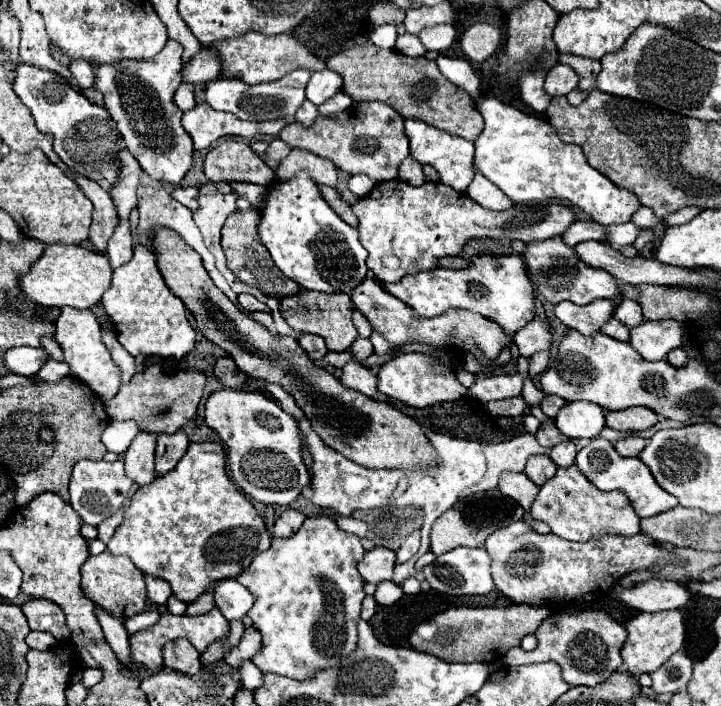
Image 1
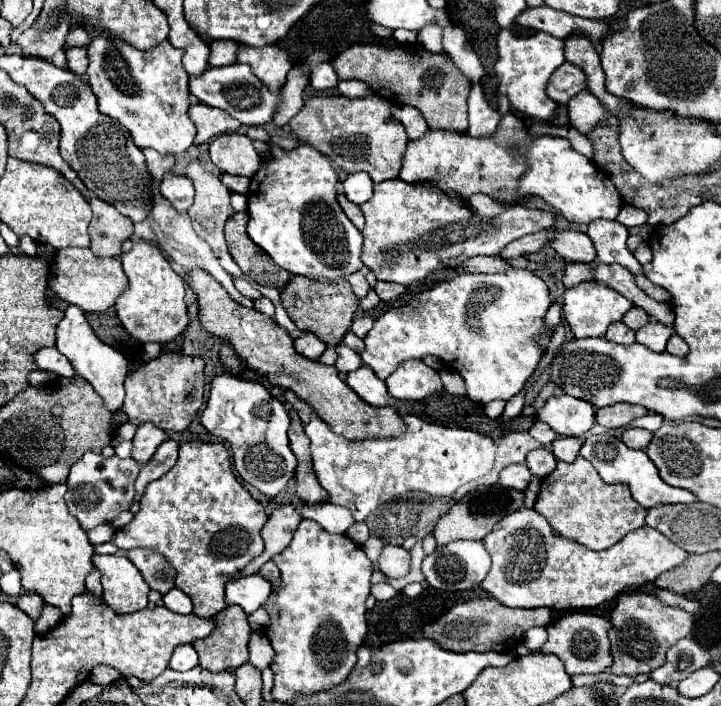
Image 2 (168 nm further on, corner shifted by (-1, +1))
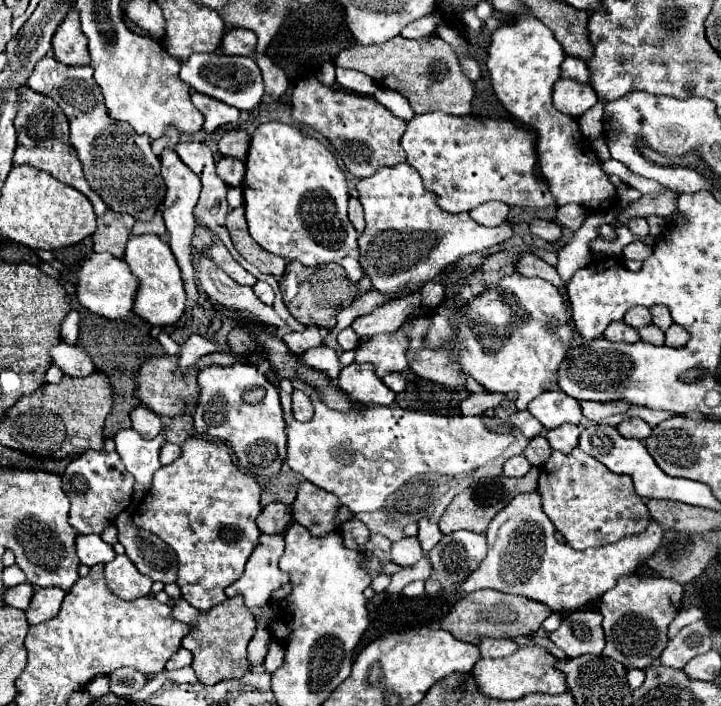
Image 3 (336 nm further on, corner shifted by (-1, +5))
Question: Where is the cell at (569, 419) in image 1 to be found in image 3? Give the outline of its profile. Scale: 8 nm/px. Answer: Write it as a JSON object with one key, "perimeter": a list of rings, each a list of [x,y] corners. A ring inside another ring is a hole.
{"perimeter":[[[547,391],[529,403],[529,413],[543,423],[545,429],[555,429],[563,423],[579,423],[583,417],[577,399],[563,391]]]}

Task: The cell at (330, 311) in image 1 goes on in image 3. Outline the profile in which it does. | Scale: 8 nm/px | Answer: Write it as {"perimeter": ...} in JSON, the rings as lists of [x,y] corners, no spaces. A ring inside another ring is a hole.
{"perimeter":[[[289,261],[285,275],[279,279],[279,289],[283,293],[283,301],[289,309],[289,313],[301,323],[301,325],[317,325],[325,329],[335,327],[335,315],[341,311],[341,305],[349,305],[349,301],[355,299],[357,295],[357,285],[349,281],[345,269],[337,263],[329,265],[315,265],[315,267],[305,267],[299,261]]]}

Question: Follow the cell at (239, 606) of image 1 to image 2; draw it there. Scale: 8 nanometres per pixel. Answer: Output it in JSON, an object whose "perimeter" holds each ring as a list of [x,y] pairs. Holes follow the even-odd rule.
{"perimeter":[[[253,573],[225,583],[225,605],[239,605],[245,613],[257,611],[269,597],[271,583]]]}

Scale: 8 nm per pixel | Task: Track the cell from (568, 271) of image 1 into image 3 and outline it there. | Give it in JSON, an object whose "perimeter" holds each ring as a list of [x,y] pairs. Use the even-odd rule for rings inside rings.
{"perimeter":[[[663,305],[651,307],[651,315],[653,315],[653,323],[655,323],[659,329],[663,329],[663,331],[667,331],[667,329],[673,325],[673,319],[671,319],[669,309],[663,307]]]}

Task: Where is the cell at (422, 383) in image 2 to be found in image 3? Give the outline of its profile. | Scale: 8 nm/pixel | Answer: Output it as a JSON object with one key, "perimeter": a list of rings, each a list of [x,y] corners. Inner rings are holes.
{"perimeter":[[[389,373],[389,375],[385,375],[385,377],[383,377],[383,383],[385,383],[391,391],[395,391],[395,393],[399,393],[399,391],[405,389],[405,379],[401,377],[401,373]]]}

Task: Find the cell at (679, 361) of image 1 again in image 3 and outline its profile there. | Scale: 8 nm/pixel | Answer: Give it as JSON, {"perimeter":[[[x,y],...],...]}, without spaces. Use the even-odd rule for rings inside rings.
{"perimeter":[[[675,323],[669,327],[669,331],[665,335],[667,335],[669,347],[683,347],[689,341],[689,333],[681,325],[675,325]]]}

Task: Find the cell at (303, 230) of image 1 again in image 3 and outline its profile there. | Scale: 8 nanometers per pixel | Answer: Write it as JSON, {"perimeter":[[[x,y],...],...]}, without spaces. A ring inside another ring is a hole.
{"perimeter":[[[281,121],[259,123],[245,161],[245,179],[243,179],[243,197],[245,197],[245,215],[249,223],[251,237],[269,253],[283,257],[285,261],[301,261],[303,265],[323,265],[323,263],[339,263],[347,255],[357,255],[357,237],[359,233],[353,229],[347,219],[347,179],[341,171],[335,155],[315,137],[303,135],[295,125],[287,125]]]}

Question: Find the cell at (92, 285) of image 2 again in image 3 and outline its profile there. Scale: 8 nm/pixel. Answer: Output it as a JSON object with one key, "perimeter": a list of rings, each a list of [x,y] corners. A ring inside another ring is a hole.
{"perimeter":[[[109,253],[89,255],[79,269],[77,299],[89,311],[107,317],[107,319],[129,319],[133,315],[133,297],[137,293],[137,277],[131,273],[129,265],[123,259],[117,259]]]}

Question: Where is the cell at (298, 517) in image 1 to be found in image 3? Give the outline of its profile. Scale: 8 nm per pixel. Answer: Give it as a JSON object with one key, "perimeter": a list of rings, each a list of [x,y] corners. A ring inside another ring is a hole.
{"perimeter":[[[269,503],[257,517],[257,527],[263,533],[283,533],[291,523],[291,507],[283,503]]]}

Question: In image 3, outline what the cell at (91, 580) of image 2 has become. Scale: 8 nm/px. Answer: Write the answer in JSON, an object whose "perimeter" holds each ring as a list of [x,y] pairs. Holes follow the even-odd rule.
{"perimeter":[[[77,535],[77,555],[83,565],[91,567],[97,563],[109,563],[115,557],[115,551],[101,535]]]}

